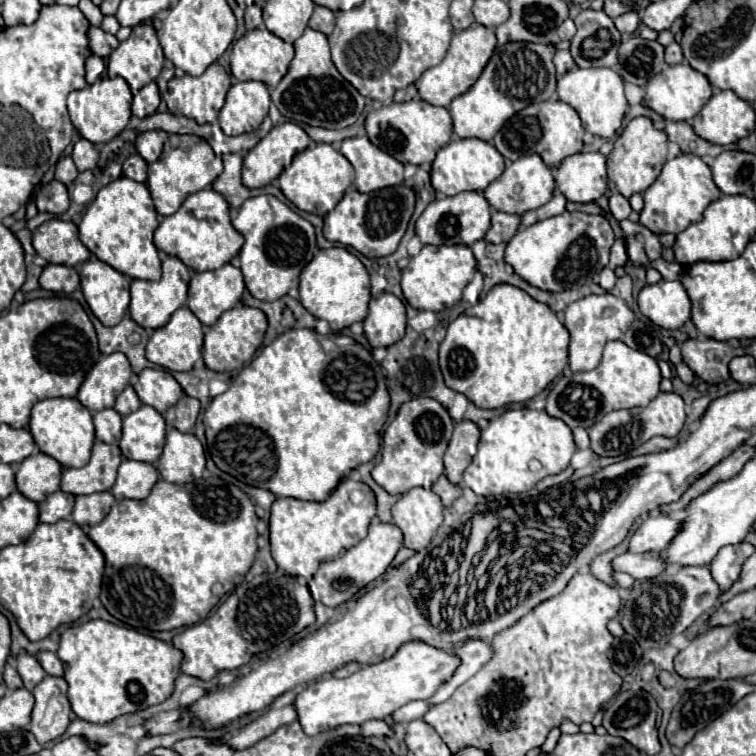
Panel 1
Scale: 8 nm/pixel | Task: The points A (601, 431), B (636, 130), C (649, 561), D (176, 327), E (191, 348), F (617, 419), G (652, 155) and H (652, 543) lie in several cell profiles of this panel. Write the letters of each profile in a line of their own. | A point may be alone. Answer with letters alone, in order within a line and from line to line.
A F
B G
C
D E
H

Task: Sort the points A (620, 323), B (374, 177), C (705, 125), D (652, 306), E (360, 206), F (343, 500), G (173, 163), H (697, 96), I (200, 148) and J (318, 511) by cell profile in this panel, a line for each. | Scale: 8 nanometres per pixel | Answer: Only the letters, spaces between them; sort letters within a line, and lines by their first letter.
A
B
C
D
E
F J
G I
H

